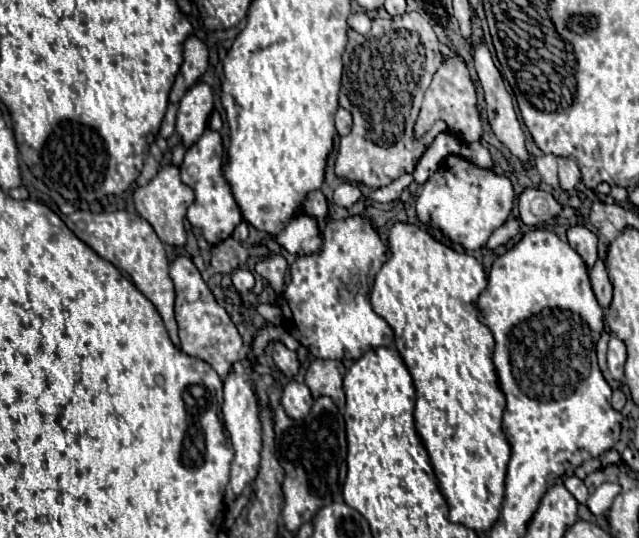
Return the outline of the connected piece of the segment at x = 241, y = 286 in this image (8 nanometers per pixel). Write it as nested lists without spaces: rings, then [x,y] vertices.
[[[236,269],[232,273],[232,283],[240,295],[248,293],[254,287],[254,275],[248,269]]]

